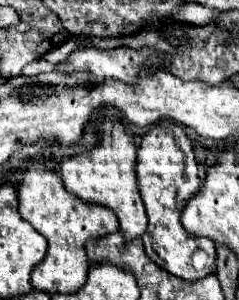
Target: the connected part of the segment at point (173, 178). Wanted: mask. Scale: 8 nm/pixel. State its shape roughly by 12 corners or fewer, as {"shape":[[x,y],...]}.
{"shape":[[160,121],[136,151],[148,257],[198,281],[216,246],[180,215],[200,187],[184,129]]}

